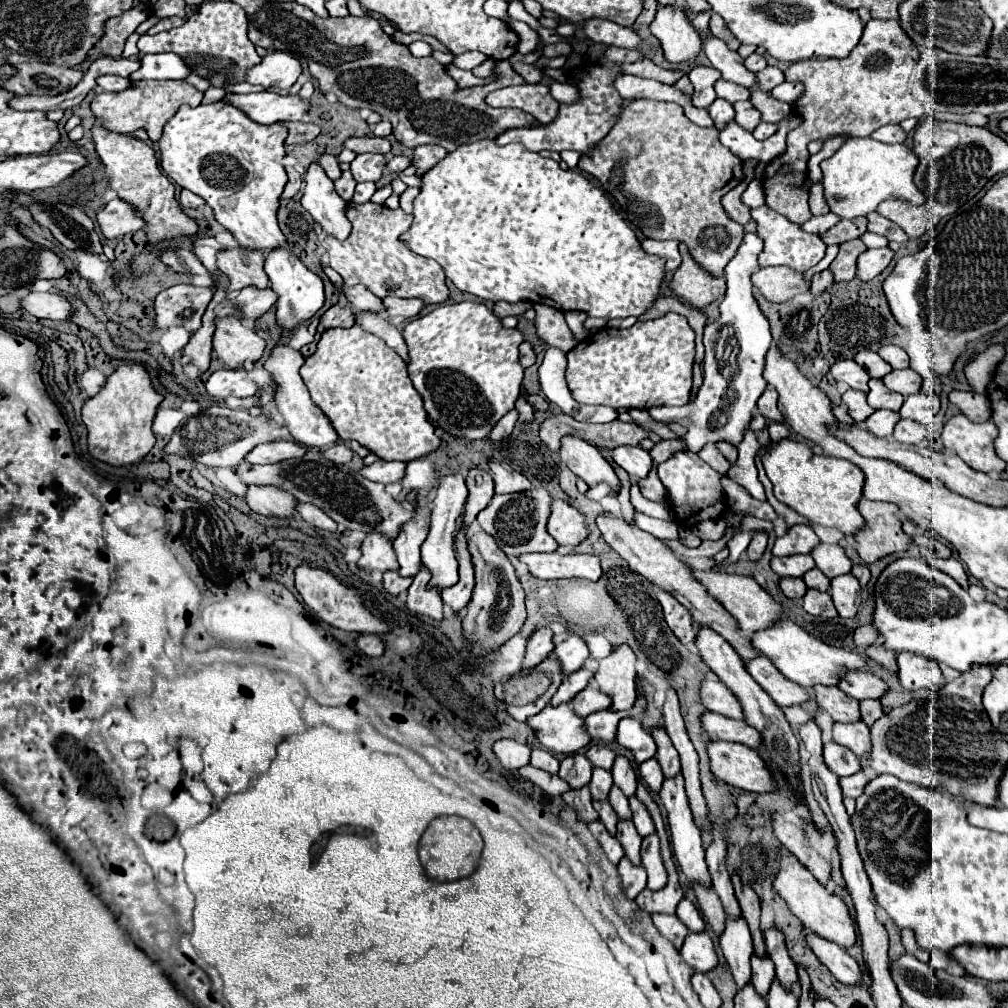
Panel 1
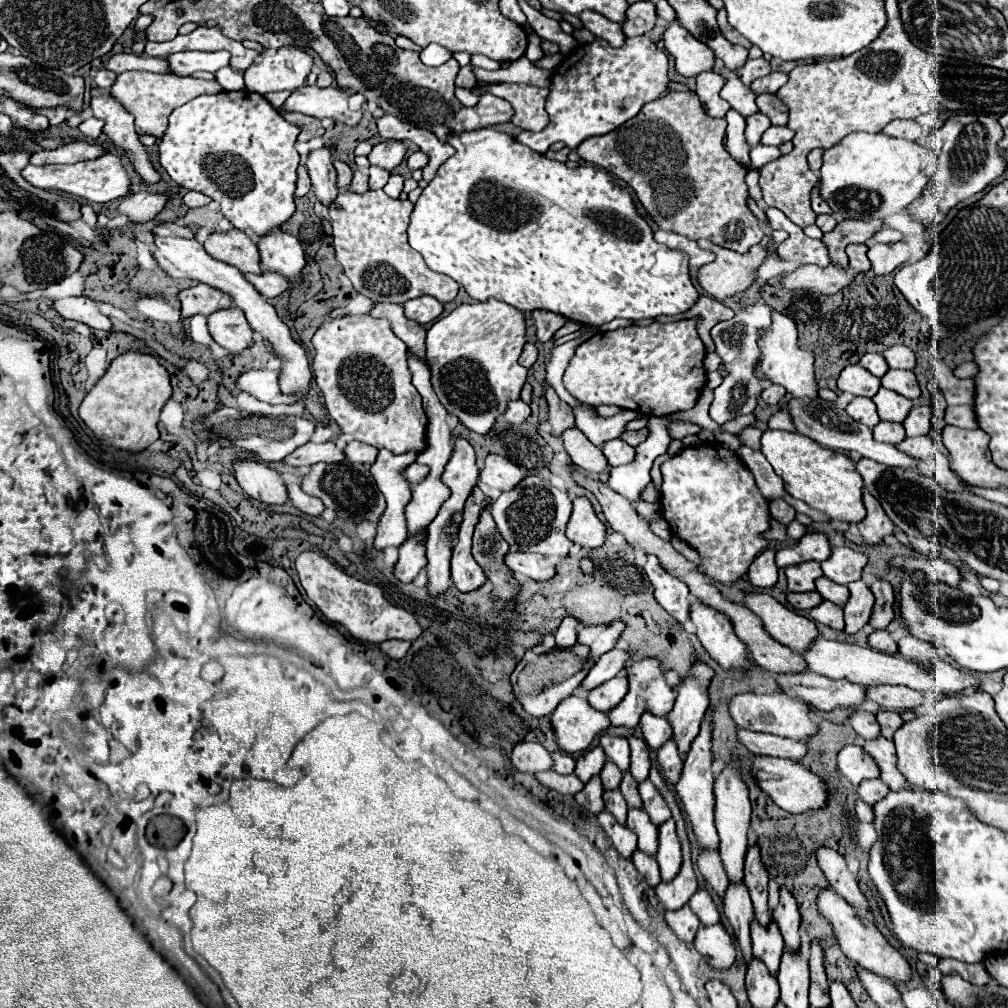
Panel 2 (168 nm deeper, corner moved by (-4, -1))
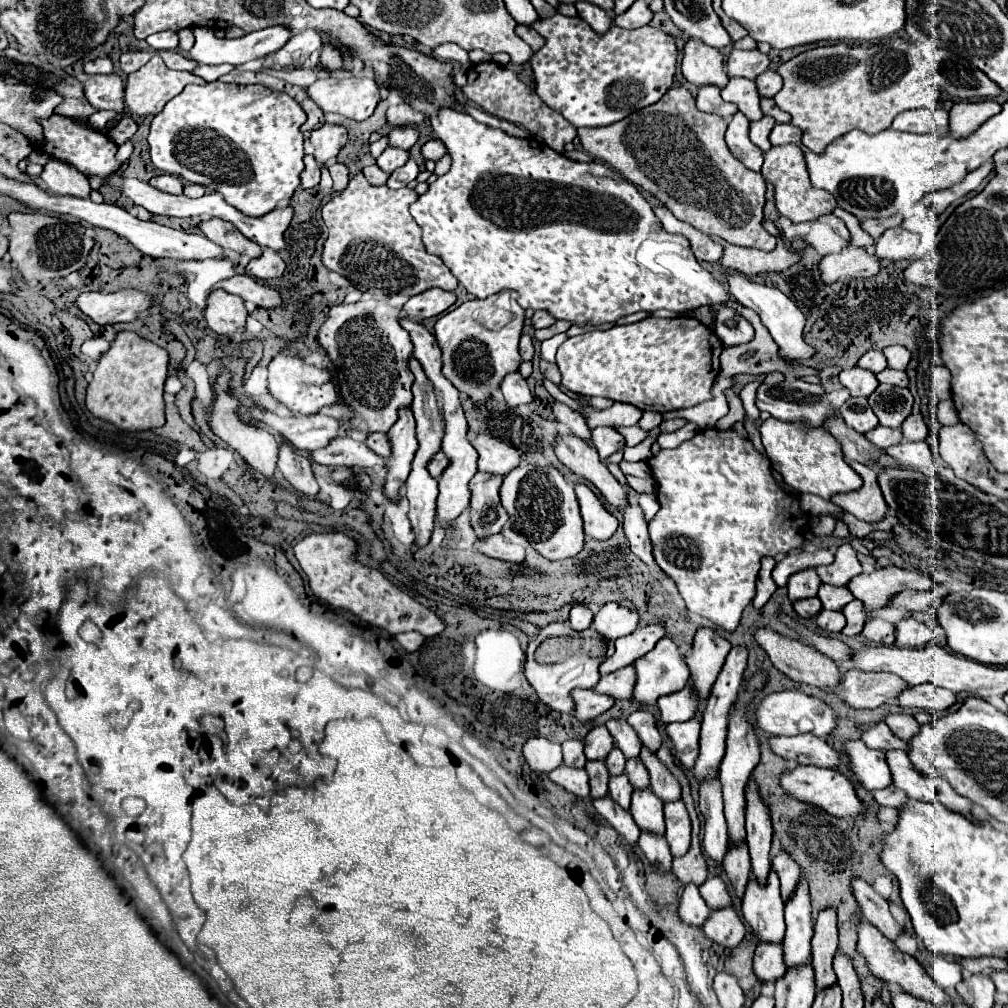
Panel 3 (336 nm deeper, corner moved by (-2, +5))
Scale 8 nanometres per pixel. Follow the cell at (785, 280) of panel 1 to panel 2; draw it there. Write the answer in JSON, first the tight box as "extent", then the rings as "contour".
{"extent":[782,262,854,294],"contour":[[[830,262],[826,268],[802,266],[802,268],[794,270],[792,274],[786,274],[782,280],[782,286],[788,290],[836,294],[838,290],[846,288],[852,282],[854,282],[854,274],[848,274],[848,270]]]}

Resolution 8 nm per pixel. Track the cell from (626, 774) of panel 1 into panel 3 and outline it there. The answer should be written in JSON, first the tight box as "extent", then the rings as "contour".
{"extent":[628,710,662,752],"contour":[[[636,710],[628,716],[628,724],[638,734],[644,748],[650,748],[650,752],[656,752],[662,744],[662,730],[656,722],[656,718],[648,710]]]}

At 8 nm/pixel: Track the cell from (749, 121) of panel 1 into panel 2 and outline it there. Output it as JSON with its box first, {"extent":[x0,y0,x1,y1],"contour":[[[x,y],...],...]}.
{"extent":[746,114,772,146],"contour":[[[752,114],[746,118],[746,140],[750,146],[758,146],[762,134],[772,126],[772,122],[768,120],[768,116],[764,114]]]}

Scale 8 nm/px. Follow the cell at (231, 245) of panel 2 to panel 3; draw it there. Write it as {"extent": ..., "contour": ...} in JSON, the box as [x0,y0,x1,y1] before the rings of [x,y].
{"extent":[198,218,262,258],"contour":[[[210,218],[208,222],[200,222],[198,226],[208,240],[222,246],[224,250],[232,250],[232,252],[238,252],[248,258],[258,258],[262,254],[262,248],[258,244],[248,240],[242,232],[238,232],[238,228],[234,228],[234,224],[230,224],[226,220]]]}

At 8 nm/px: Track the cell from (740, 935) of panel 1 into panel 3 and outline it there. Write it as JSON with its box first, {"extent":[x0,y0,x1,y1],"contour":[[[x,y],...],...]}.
{"extent":[722,844,752,900],"contour":[[[740,844],[738,848],[728,848],[722,866],[726,870],[726,876],[728,876],[730,884],[732,884],[732,888],[734,888],[736,898],[742,900],[746,884],[750,880],[750,868],[752,868],[746,844]]]}

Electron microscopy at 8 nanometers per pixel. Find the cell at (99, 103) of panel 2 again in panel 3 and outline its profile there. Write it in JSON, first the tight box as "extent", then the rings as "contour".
{"extent":[84,74,126,116],"contour":[[[118,74],[88,76],[84,82],[84,94],[96,110],[114,110],[118,116],[126,112],[124,82]]]}

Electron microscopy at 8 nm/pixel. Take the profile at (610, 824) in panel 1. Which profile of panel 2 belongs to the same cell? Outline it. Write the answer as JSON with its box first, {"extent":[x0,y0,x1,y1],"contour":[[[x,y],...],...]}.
{"extent":[604,790,626,824],"contour":[[[610,790],[610,792],[604,792],[604,802],[606,802],[606,810],[620,822],[620,824],[626,824],[626,800],[622,796],[620,790]]]}

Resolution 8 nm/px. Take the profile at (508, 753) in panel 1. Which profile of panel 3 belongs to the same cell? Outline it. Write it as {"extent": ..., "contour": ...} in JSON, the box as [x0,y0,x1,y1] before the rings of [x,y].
{"extent":[522,738,562,772],"contour":[[[530,738],[522,748],[522,756],[532,772],[550,772],[562,764],[560,744],[546,738]]]}

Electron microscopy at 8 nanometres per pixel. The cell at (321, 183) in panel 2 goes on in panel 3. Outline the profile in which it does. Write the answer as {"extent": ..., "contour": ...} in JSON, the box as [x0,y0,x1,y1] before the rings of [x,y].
{"extent":[310,124,348,164],"contour":[[[324,124],[322,128],[314,130],[310,134],[310,142],[314,146],[314,158],[318,160],[318,164],[324,164],[336,158],[336,154],[346,144],[346,140],[348,140],[346,128],[336,124]]]}

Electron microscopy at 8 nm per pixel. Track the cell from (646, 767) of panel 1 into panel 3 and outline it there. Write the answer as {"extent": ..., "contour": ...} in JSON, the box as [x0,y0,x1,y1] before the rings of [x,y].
{"extent":[666,718,700,770],"contour":[[[694,718],[688,722],[674,722],[666,726],[666,736],[672,742],[674,756],[678,758],[684,770],[690,770],[698,756],[698,732],[700,732],[700,722]]]}

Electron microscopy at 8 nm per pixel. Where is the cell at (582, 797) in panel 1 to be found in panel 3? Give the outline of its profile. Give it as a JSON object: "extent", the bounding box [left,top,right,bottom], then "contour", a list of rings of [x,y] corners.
{"extent":[586,760,608,798],"contour":[[[594,760],[594,762],[586,762],[586,772],[590,776],[590,798],[602,798],[608,794],[608,768],[602,760]]]}

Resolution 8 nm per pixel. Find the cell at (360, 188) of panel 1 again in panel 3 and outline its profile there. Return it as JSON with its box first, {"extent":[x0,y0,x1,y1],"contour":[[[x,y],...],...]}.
{"extent":[376,148,408,174],"contour":[[[386,148],[378,158],[376,164],[386,172],[392,174],[396,168],[404,166],[408,162],[408,150],[400,150],[400,148]]]}

